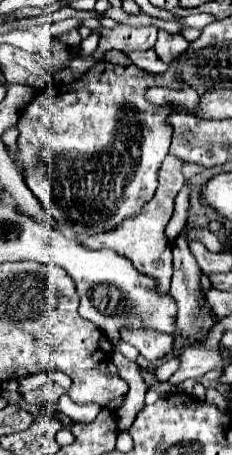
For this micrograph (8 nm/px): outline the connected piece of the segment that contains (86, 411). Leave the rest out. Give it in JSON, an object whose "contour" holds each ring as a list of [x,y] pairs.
{"contour":[[[64,394],[57,403],[60,411],[77,422],[89,423],[93,421],[99,413],[101,406],[91,403],[88,405],[79,405]]]}

